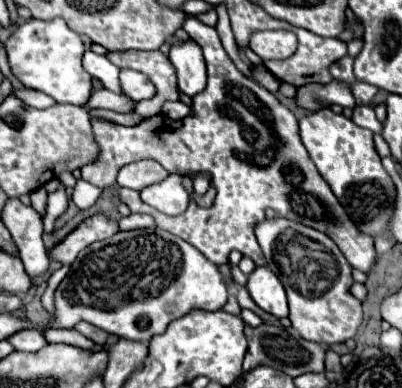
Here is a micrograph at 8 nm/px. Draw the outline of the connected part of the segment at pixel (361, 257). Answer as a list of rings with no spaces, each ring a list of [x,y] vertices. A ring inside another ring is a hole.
[[[188,16],[182,30],[202,48],[208,66],[208,86],[192,98],[194,116],[182,118],[174,124],[166,120],[164,128],[158,128],[158,116],[132,128],[94,118],[92,134],[98,144],[98,156],[94,162],[84,166],[82,180],[104,190],[116,184],[116,174],[124,164],[142,158],[152,158],[170,172],[204,170],[214,176],[214,186],[218,190],[214,204],[210,208],[202,208],[190,200],[188,210],[177,219],[144,204],[138,191],[120,188],[116,194],[134,214],[150,214],[158,228],[190,242],[218,266],[228,262],[228,254],[232,250],[252,258],[256,266],[266,265],[254,236],[254,224],[266,218],[266,208],[274,208],[288,220],[302,222],[304,226],[312,226],[314,230],[328,234],[356,270],[372,270],[376,256],[374,238],[356,228],[332,194],[330,186],[316,174],[316,166],[312,166],[308,152],[300,142],[296,116],[282,106],[272,92],[264,90],[256,80],[244,76],[236,68],[224,52],[214,28],[202,24],[194,16]]]

